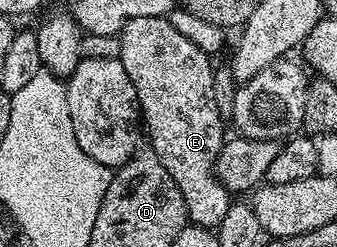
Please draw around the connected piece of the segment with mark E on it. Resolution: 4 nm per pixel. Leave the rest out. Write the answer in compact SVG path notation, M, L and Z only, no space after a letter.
M167 17L130 19L130 23L126 23L123 33L119 34L119 39L119 61L122 63L122 67L125 68L130 83L134 85L134 91L137 92L139 110L142 114L142 125L145 130L148 128L148 137L152 140L149 141L150 147L154 151L154 155L158 155L158 159L162 159L162 167L166 167L166 171L170 171L170 179L174 179L174 183L178 183L178 187L186 199L186 211L188 212L189 222L194 225L200 225L203 229L215 230L222 223L222 219L226 219L226 211L230 211L234 197L233 194L229 193L227 187L216 177L216 160L226 140L226 132L224 133L226 121L220 117L218 104L214 101L214 65L208 62L211 61L209 54L204 53L198 47L194 47L194 43L190 43L190 39L186 39L186 35L181 35L178 31L174 31L174 27L168 21Z

